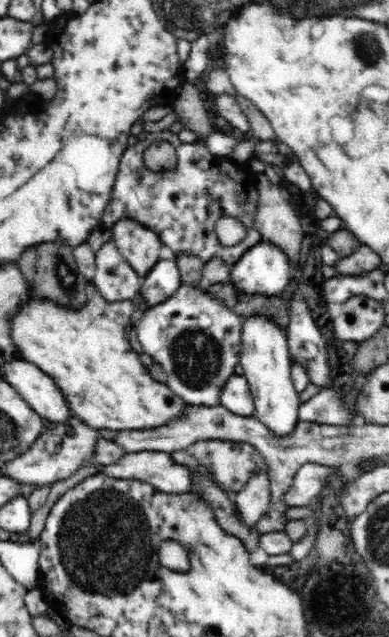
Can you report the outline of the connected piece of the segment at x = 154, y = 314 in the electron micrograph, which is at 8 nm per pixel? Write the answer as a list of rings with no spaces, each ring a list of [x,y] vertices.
[[[205,283],[193,286],[182,284],[180,289],[167,301],[159,302],[147,309],[136,327],[136,338],[143,346],[143,352],[163,366],[167,374],[166,384],[186,404],[206,405],[215,407],[221,405],[221,387],[225,381],[235,374],[242,353],[241,325],[243,317],[233,313],[218,297],[205,290]]]

